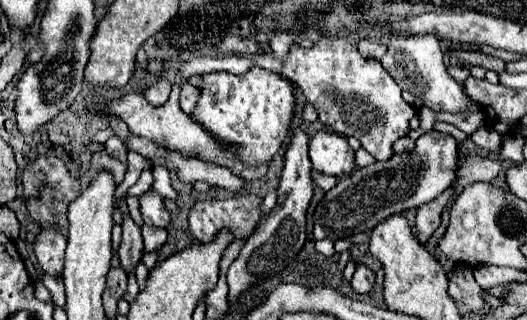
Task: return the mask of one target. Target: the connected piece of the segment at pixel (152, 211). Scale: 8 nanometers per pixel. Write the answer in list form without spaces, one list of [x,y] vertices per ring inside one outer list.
[[[150,189],[140,198],[142,218],[152,228],[166,228],[170,222],[170,212],[166,209],[162,197]]]

